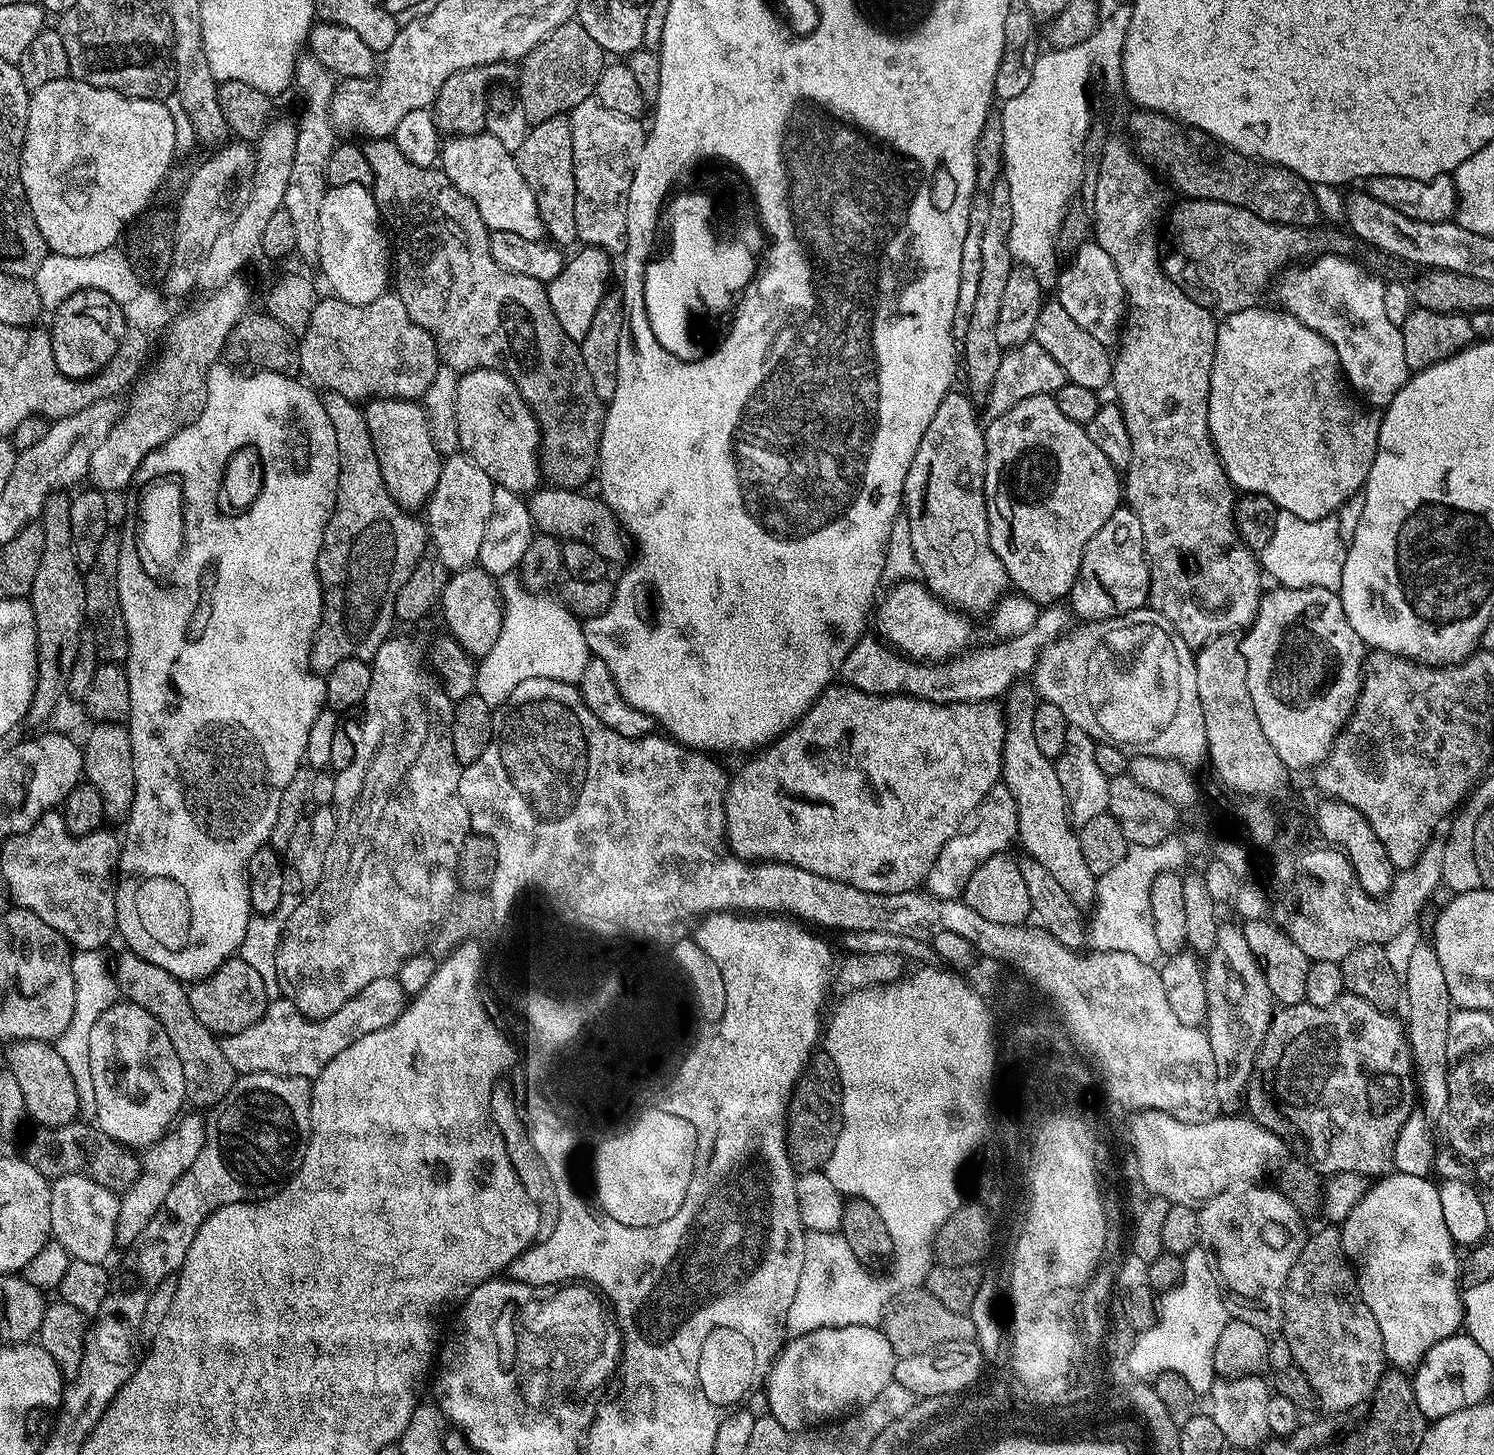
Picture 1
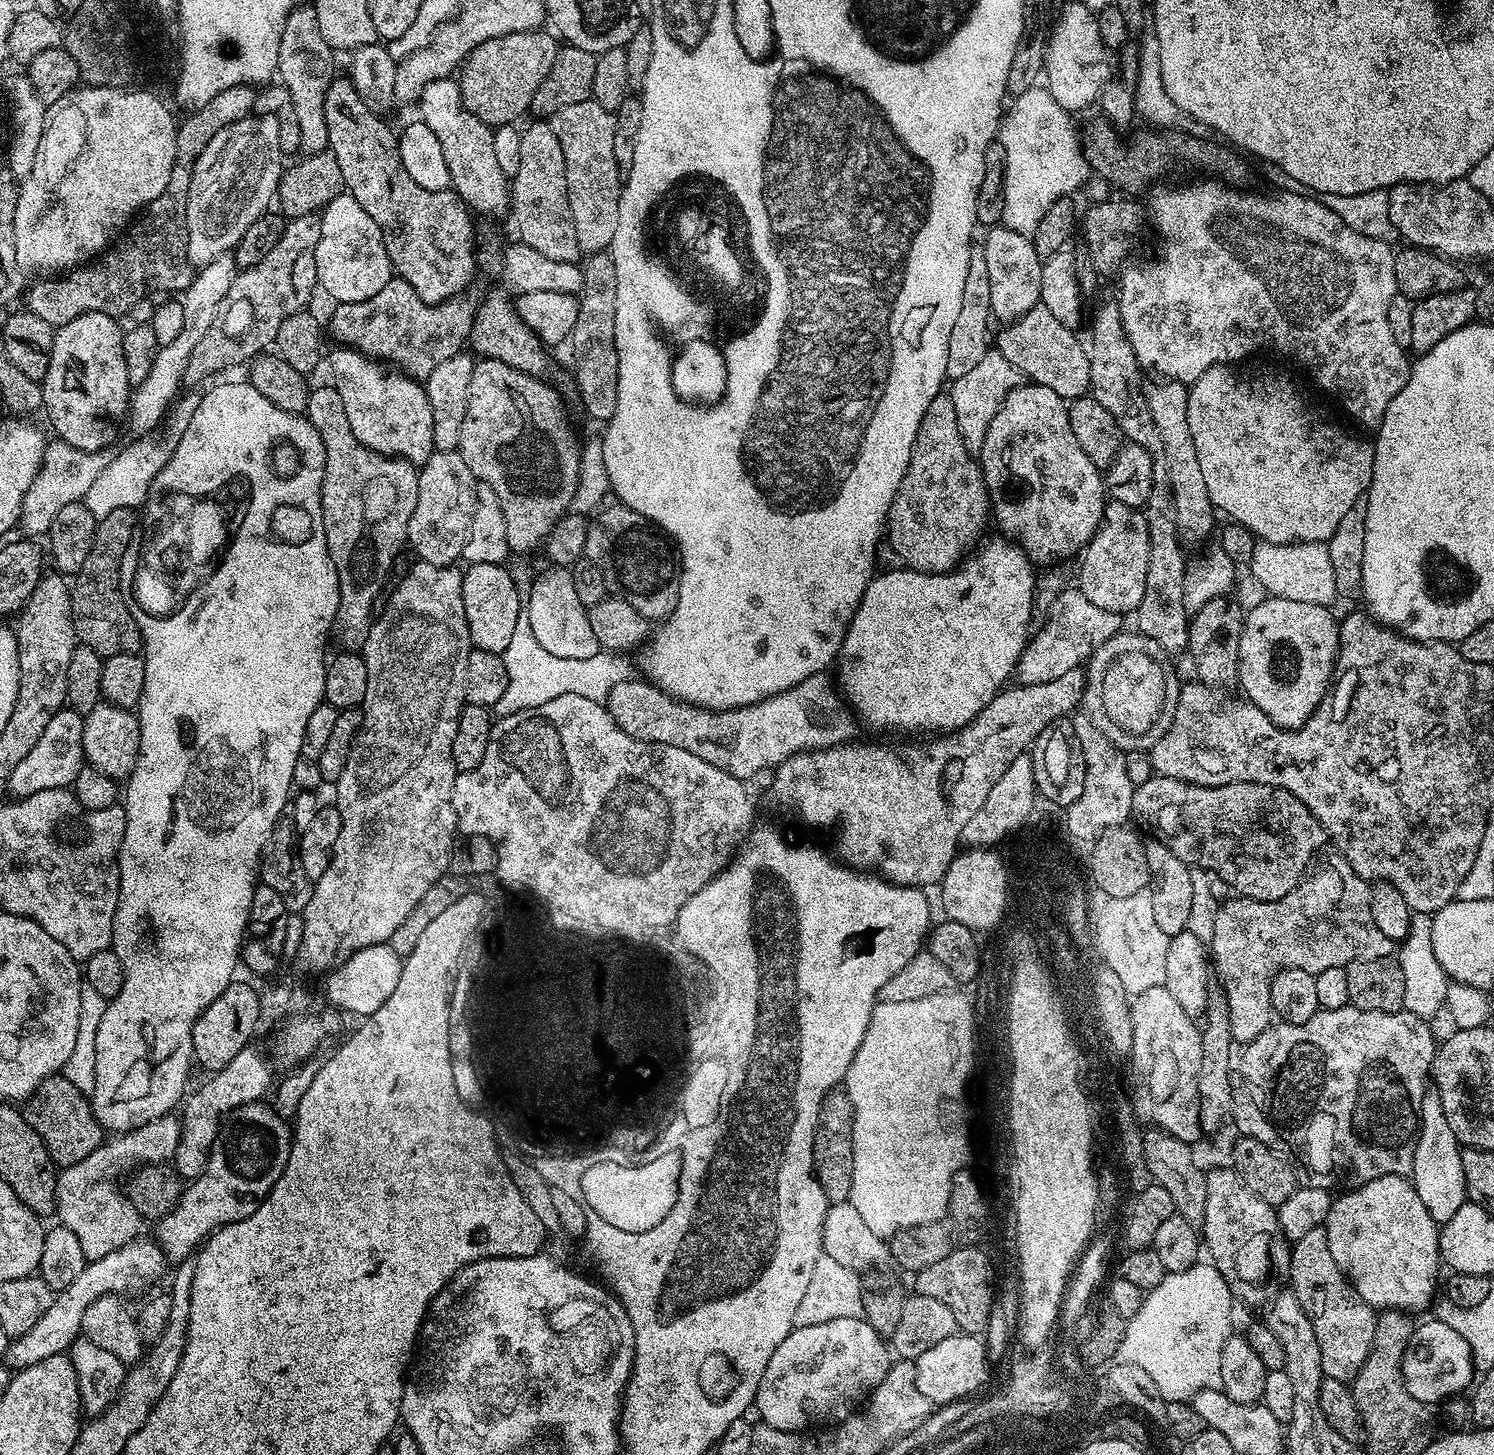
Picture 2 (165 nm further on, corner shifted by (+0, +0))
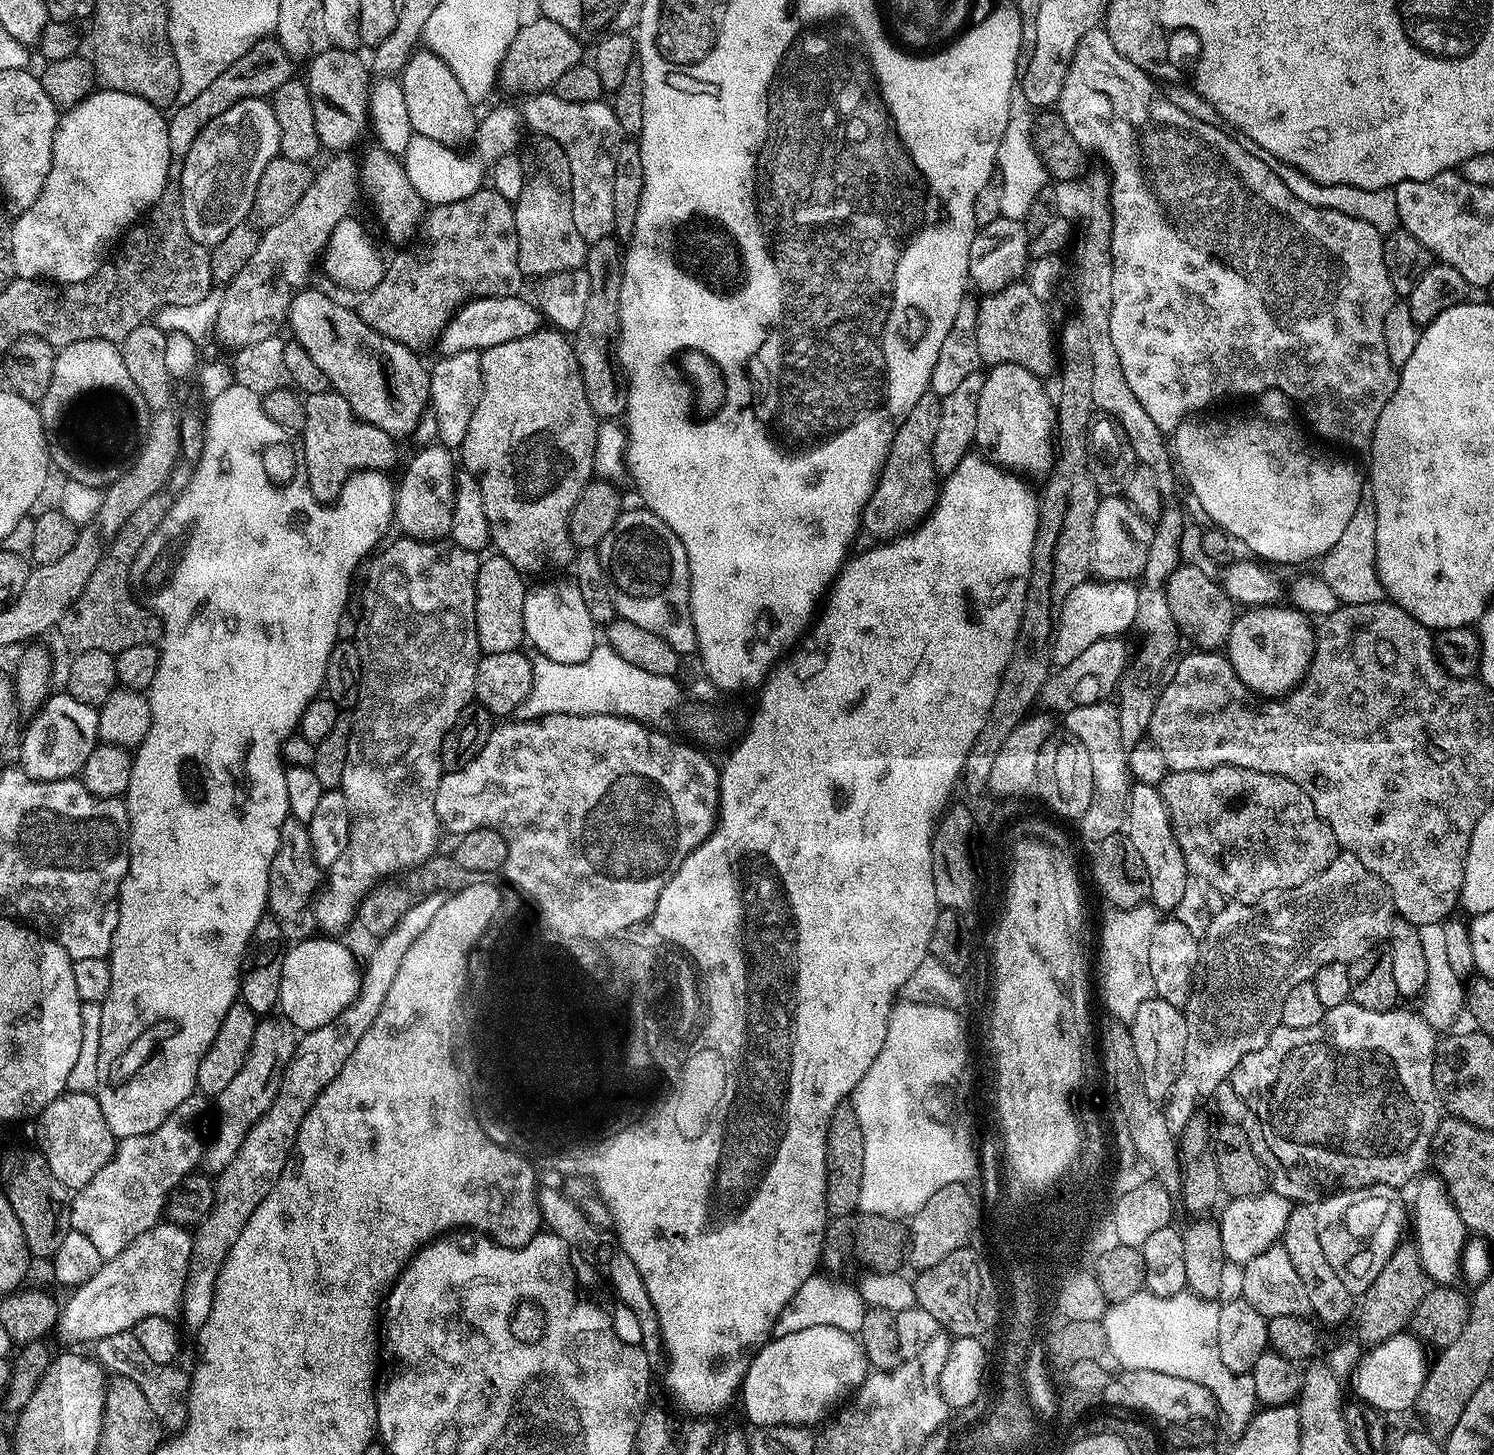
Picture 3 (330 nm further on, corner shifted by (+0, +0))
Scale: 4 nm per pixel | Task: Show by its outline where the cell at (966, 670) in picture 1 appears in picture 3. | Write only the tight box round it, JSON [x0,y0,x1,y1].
[1052,578,1138,666]

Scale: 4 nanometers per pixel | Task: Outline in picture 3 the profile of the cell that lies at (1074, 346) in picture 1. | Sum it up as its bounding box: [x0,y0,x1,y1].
[976,282,1052,378]

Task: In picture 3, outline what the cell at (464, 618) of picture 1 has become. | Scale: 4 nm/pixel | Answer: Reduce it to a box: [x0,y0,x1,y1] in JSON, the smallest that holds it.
[476,554,525,654]

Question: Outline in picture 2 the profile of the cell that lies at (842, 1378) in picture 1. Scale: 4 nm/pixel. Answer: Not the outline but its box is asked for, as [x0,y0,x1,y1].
[755,1318,894,1434]

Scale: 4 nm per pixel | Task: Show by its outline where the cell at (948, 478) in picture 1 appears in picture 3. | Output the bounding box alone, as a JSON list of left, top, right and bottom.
[862,394,941,541]

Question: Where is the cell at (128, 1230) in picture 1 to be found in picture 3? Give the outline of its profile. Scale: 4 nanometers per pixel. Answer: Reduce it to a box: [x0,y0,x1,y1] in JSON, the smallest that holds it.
[202,1014,298,1174]

